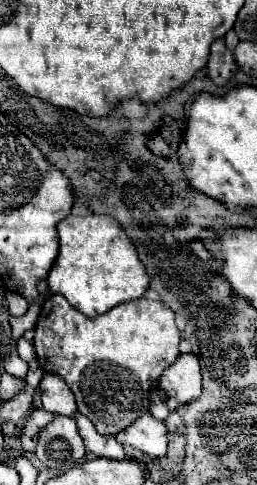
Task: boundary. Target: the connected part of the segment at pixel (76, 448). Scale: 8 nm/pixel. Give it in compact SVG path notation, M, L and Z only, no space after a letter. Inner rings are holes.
M55 414L53 420L37 434L37 448L35 456L47 466L47 468L71 468L85 456L83 438L79 438L79 428L75 418Z

